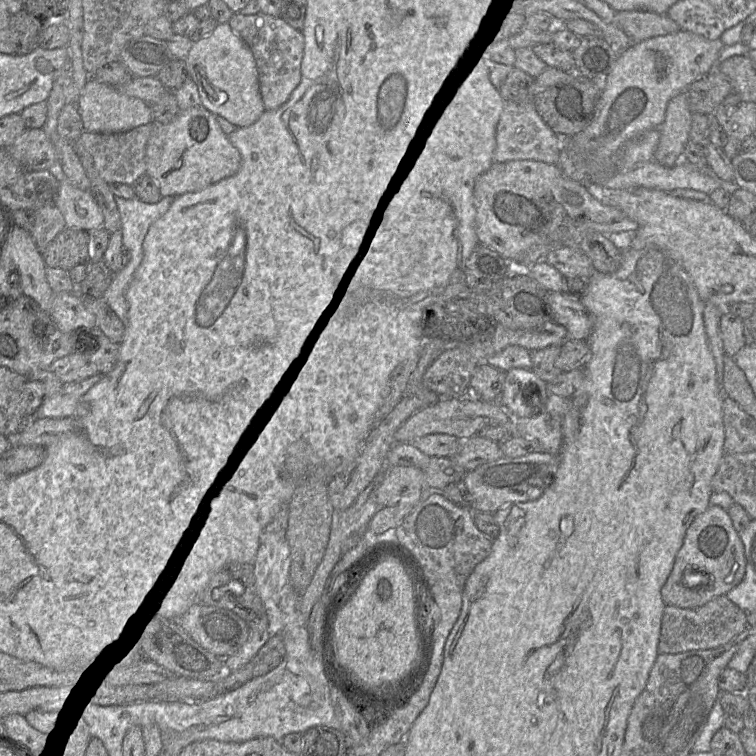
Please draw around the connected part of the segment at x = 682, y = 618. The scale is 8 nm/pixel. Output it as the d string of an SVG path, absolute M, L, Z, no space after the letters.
M726 595L715 597L698 608L665 605L658 651L663 654L678 654L691 650L718 648L732 641L746 628L747 613L730 601Z

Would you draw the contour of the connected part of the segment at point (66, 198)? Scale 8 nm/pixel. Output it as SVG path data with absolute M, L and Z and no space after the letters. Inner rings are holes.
M63 180L55 206L64 217L66 228L89 232L103 227L104 216L91 191L84 191Z

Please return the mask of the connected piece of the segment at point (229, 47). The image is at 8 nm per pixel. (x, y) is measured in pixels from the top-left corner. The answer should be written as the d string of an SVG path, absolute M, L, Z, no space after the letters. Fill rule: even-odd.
M228 22L217 24L209 36L194 42L185 58L185 63L189 78L197 86L201 105L214 115L225 118L237 128L242 128L252 125L265 111L253 53L244 41L233 32Z

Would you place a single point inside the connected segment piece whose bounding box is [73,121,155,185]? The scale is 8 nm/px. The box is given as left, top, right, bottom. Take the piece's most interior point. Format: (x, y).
(119, 158)

